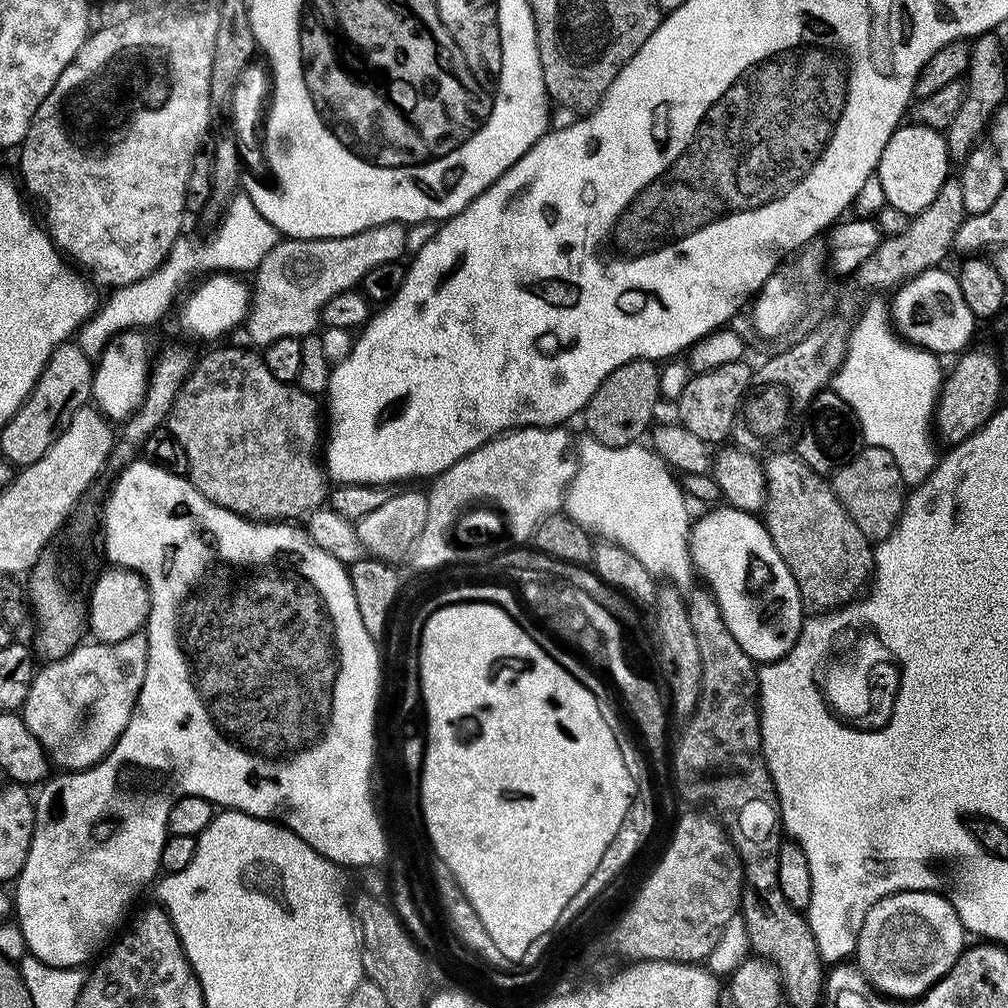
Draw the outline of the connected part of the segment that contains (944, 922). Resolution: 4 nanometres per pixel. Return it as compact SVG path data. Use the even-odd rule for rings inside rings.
M899 892L893 896L882 898L874 906L870 906L870 914L866 914L866 922L862 922L862 930L858 934L858 942L854 953L854 963L857 968L864 971L864 977L868 979L868 983L878 992L883 992L886 996L891 996L893 1000L902 1000L911 1002L919 997L925 996L932 988L933 984L939 983L941 979L958 962L958 958L963 954L966 947L966 933L962 922L958 918L958 914L954 910L954 906L950 906L950 902L946 897L941 896L939 892Z

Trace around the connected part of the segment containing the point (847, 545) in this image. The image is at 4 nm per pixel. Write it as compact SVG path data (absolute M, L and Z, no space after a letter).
M776 452L763 461L767 503L762 519L798 586L805 609L812 614L834 612L865 591L874 572L874 544L858 530L831 483L789 452Z

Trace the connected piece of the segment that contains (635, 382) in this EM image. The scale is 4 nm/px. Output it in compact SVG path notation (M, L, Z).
M635 360L629 364L618 366L604 379L602 386L594 390L590 402L584 408L582 419L588 427L587 435L591 439L602 442L602 446L625 448L627 444L635 444L641 439L640 435L647 433L653 427L652 415L656 412L656 403L660 400L660 372L655 363L650 360Z

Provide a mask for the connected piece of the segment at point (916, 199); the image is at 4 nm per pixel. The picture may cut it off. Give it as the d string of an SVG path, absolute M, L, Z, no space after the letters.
M908 122L897 128L890 142L886 142L886 150L882 150L882 158L874 174L880 180L886 203L902 210L911 218L926 210L930 202L934 202L934 197L950 178L948 164L950 165L950 157L945 133Z

